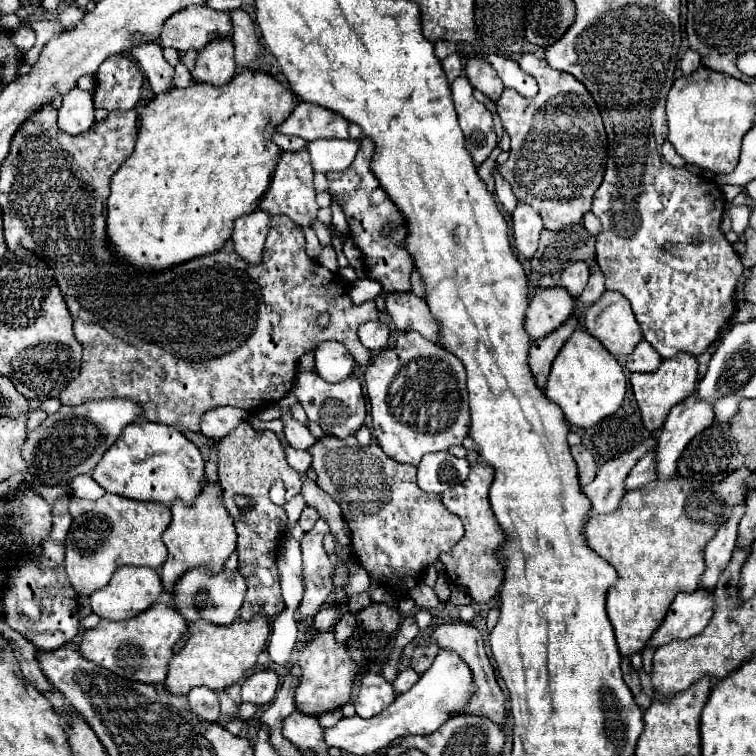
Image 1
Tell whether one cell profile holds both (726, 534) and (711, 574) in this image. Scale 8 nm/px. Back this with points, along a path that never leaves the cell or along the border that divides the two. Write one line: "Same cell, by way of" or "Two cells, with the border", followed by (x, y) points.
Same cell, by way of (717, 548), (717, 562)

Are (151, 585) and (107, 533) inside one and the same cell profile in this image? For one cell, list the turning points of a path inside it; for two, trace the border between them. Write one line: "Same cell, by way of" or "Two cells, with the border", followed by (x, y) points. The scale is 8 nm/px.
Two cells, with the border (89, 597), (93, 592), (104, 588), (120, 567), (129, 565), (159, 570)

